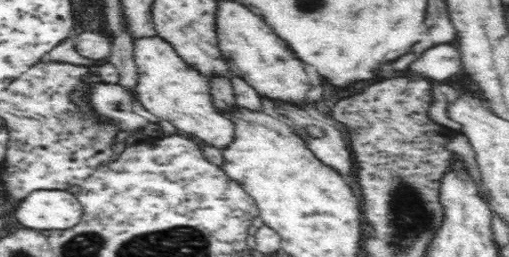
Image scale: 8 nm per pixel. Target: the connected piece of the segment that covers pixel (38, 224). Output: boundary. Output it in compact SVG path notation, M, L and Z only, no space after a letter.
M34 191L18 205L16 219L32 230L62 231L78 224L82 214L83 206L74 193Z

